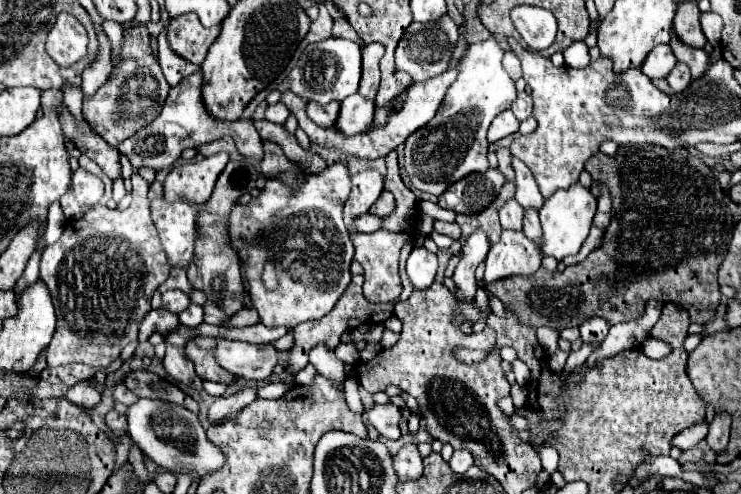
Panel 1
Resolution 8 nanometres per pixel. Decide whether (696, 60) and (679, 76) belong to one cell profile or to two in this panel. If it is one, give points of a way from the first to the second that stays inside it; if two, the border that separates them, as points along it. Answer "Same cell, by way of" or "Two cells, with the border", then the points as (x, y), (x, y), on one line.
Two cells, with the border (679, 62), (685, 63), (689, 67), (689, 70), (691, 71), (692, 81)

